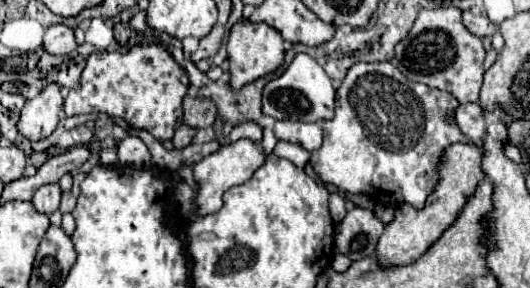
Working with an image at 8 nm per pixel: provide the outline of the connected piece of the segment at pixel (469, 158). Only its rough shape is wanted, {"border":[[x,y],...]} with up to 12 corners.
{"border":[[453,144],[425,208],[401,204],[381,266],[415,262],[485,178],[481,146]]}

